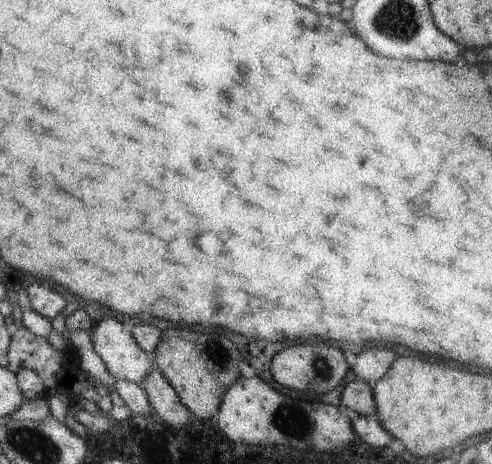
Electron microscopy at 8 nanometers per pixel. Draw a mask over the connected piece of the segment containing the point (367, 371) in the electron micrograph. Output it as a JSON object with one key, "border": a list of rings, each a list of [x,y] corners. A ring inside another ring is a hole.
{"border":[[[367,348],[356,354],[355,363],[350,369],[355,378],[373,386],[387,372],[393,358],[393,352],[387,348]]]}

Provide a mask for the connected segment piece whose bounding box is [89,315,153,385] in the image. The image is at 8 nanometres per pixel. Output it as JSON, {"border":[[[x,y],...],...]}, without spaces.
{"border":[[[102,316],[93,323],[89,336],[95,354],[115,380],[123,379],[139,385],[153,368],[145,352],[116,319]]]}

